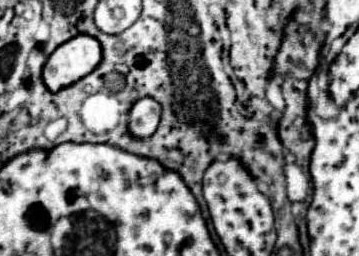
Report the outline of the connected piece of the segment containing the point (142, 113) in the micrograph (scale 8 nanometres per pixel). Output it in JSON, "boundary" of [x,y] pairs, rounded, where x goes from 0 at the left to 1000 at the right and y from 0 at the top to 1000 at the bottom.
{"boundary":[[[398,379],[359,434],[359,527],[365,535],[421,535],[443,488],[448,418],[437,395]]]}

